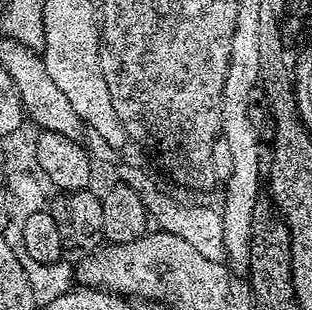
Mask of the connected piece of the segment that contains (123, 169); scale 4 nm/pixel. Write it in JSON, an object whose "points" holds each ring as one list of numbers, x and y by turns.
{"points":[[122,160,113,167,115,172,113,179,117,183,133,186,138,192,149,219,158,224,157,229,163,233,181,236,188,244,193,245,202,256,215,262,227,261,225,256,225,226,223,213,204,204,194,204,186,201,181,187,172,182,160,185,161,171,153,165,130,164,128,160]]}

